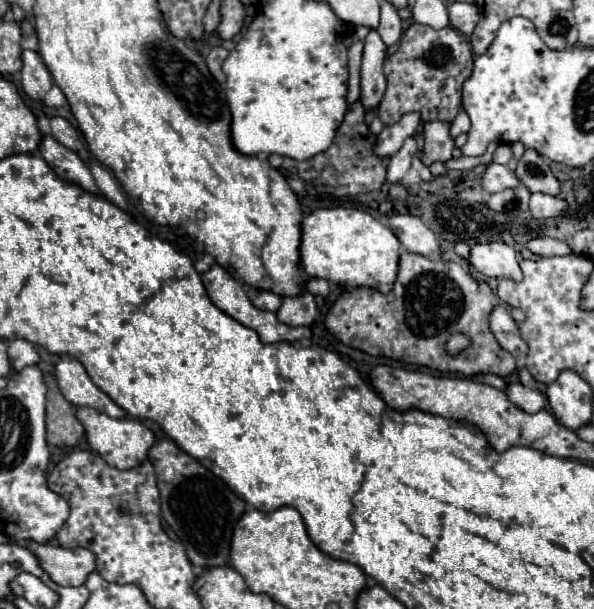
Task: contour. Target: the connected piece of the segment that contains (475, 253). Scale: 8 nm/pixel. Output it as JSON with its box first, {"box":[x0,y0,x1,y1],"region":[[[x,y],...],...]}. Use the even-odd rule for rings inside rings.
{"box":[470,241,522,281],"region":[[[498,241],[498,243],[486,243],[486,245],[474,245],[470,251],[470,265],[476,267],[486,277],[492,279],[510,279],[510,281],[522,281],[522,269],[520,259],[514,247]]]}

